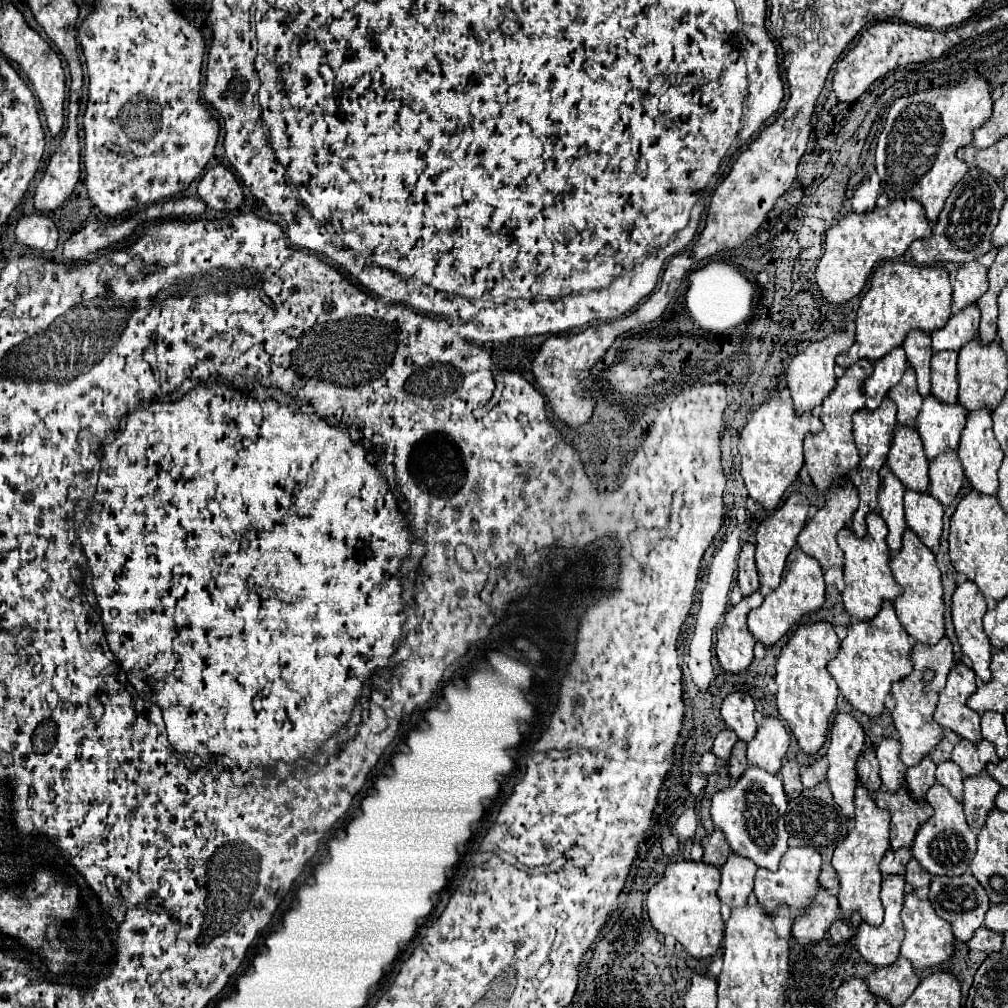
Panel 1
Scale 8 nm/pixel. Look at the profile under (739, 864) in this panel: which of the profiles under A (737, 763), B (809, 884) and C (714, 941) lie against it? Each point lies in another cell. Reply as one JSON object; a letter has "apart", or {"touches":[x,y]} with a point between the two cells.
{"A":"apart","B":{"touches":[753,879]},"C":{"touches":[719,884]}}

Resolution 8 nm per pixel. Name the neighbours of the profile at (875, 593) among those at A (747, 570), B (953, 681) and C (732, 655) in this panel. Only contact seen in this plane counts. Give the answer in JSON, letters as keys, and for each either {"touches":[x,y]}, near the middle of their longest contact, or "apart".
{"A":"apart","B":"apart","C":"apart"}

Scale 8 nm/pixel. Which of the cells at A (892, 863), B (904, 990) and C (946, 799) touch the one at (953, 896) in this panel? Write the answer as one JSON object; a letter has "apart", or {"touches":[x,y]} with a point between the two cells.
{"A":"apart","B":"apart","C":{"touches":[951,876]}}

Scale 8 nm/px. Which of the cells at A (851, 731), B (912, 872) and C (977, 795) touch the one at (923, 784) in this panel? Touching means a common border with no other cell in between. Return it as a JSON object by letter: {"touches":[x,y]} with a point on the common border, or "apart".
{"A":"apart","B":"apart","C":"apart"}

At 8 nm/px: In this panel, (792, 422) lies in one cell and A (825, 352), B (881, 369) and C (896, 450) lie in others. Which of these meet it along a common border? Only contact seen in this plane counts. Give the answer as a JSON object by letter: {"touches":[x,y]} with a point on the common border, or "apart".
{"A":{"touches":[794,408]},"B":"apart","C":"apart"}

